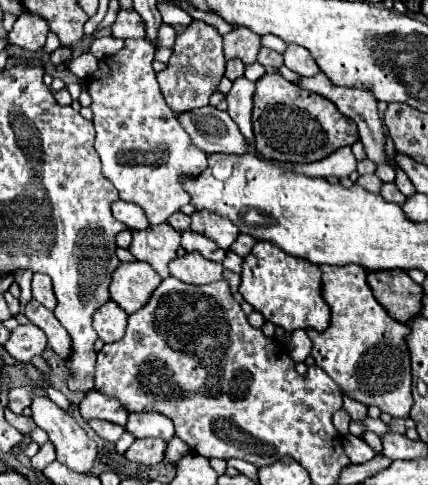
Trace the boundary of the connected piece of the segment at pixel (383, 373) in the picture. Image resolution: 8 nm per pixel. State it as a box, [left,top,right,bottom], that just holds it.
[306,264,412,418]

